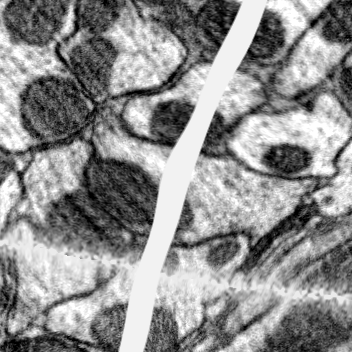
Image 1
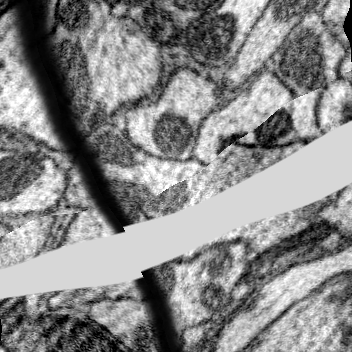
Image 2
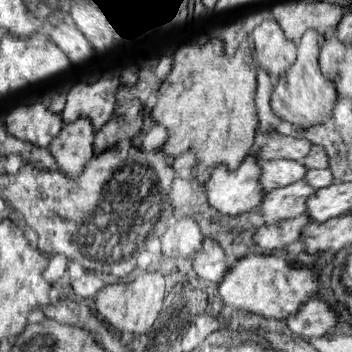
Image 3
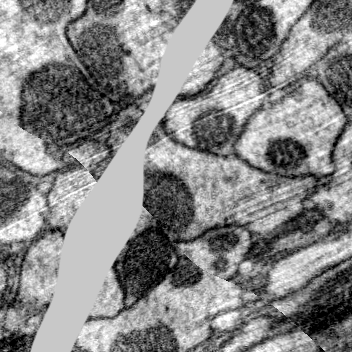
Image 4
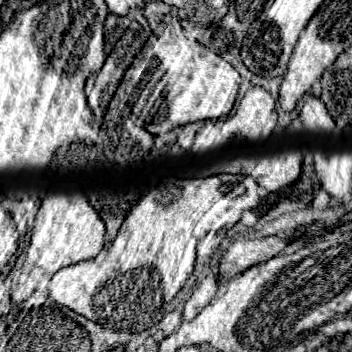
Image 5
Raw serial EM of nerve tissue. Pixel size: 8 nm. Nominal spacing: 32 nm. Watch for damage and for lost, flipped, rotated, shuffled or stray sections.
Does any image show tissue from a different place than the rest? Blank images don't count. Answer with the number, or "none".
3

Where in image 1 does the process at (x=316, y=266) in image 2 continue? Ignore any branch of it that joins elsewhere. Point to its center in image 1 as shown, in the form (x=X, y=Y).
(x=312, y=247)

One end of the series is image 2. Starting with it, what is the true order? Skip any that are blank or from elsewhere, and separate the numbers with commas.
2, 4, 1, 5

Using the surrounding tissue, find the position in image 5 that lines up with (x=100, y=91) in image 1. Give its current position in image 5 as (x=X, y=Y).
(x=158, y=119)

